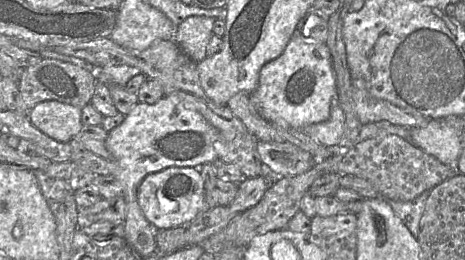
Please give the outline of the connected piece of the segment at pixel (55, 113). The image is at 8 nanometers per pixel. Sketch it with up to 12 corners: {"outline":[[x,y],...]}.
{"outline":[[51,100],[28,117],[47,136],[69,142],[83,126],[78,107]]}

